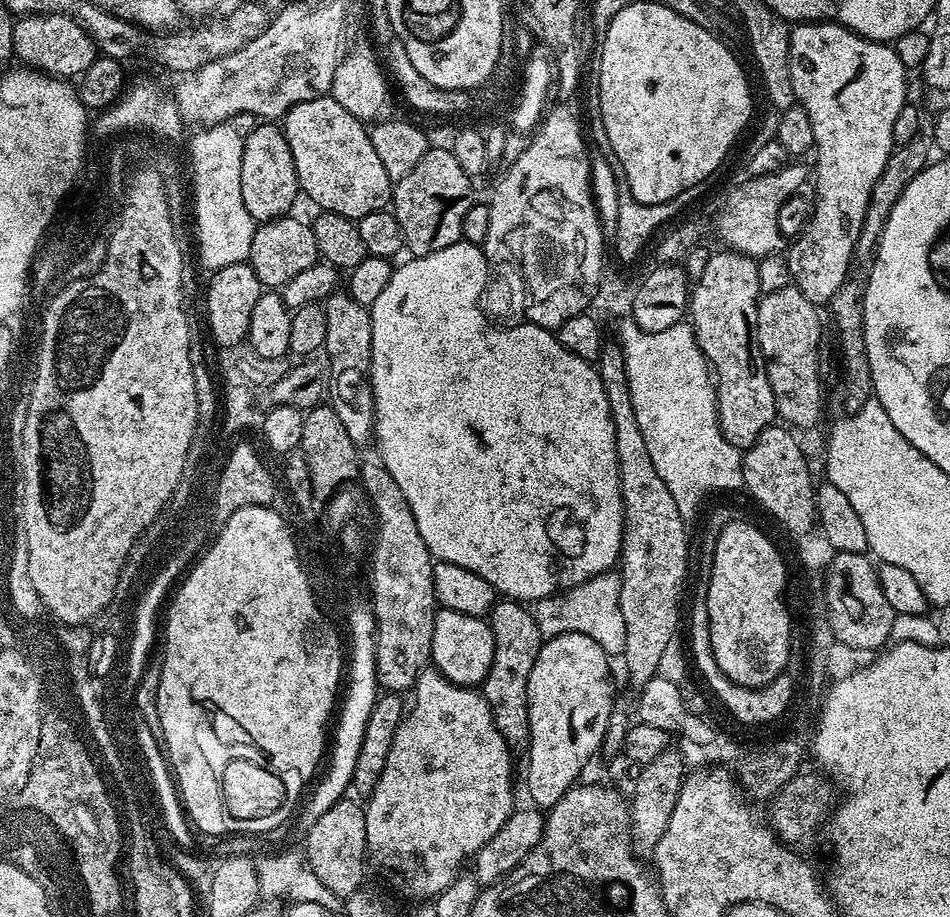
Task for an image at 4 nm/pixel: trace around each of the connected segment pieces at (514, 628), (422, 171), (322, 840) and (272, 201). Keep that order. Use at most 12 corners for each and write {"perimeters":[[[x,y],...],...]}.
{"perimeters":[[[492,608],[494,662],[482,685],[494,726],[528,742],[528,683],[542,643],[535,615]],[[446,149],[395,181],[390,211],[413,257],[462,240],[473,177]],[[340,799],[307,825],[303,855],[330,893],[361,891],[364,808]],[[283,127],[244,136],[242,202],[257,222],[289,215],[300,192]]]}

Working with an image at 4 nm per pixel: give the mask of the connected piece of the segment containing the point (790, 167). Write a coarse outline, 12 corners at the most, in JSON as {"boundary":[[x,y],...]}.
{"boundary":[[789,162],[745,179],[716,212],[725,249],[781,251],[780,207],[810,172]]}

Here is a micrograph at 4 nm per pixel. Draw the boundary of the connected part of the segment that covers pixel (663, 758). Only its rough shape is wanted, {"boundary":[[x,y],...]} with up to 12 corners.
{"boundary":[[665,748],[630,792],[630,839],[651,857],[684,785],[684,756]]}

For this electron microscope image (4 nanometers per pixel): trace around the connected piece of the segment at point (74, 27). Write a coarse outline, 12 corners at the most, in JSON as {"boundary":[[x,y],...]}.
{"boundary":[[60,12],[17,19],[21,65],[83,76],[98,58],[80,21]]}

